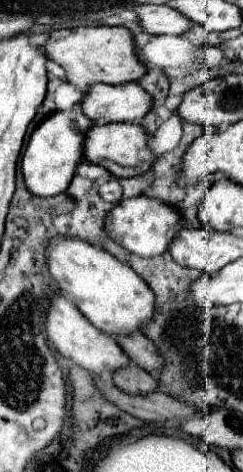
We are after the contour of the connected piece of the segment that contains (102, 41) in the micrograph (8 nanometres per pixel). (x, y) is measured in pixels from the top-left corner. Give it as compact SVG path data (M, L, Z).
M76 27L76 29L56 29L46 33L46 45L42 47L44 55L64 67L66 81L72 83L82 93L88 91L94 83L122 85L138 81L146 69L134 53L132 33L126 27Z

